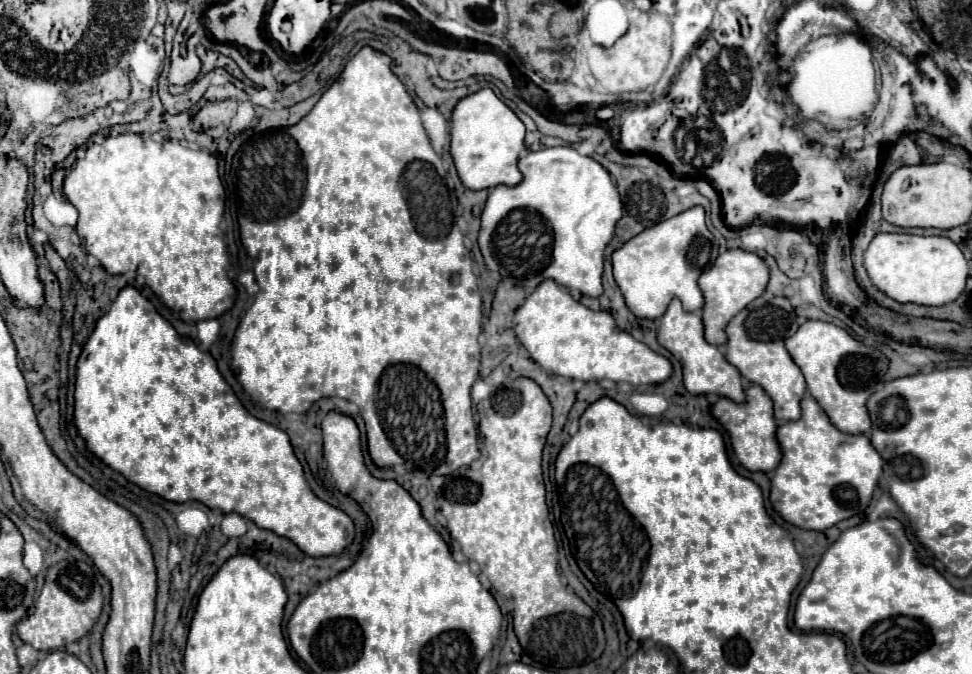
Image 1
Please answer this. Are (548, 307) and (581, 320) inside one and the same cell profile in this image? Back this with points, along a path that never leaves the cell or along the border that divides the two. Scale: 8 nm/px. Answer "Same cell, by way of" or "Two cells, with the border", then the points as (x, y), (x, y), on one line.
Same cell, by way of (581, 319)

